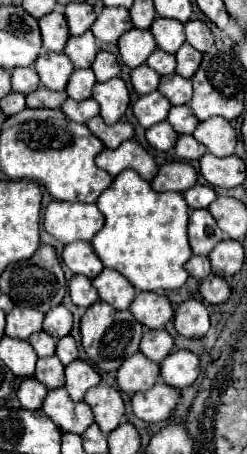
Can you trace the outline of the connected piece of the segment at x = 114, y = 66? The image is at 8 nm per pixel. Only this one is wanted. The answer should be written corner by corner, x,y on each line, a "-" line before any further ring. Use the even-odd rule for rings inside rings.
98,52
96,60
92,64
92,70
94,70
98,82
106,82
106,80
110,80
110,78
114,78
114,76
120,74
120,64
118,64
118,60
116,60
114,54
110,54
110,52

